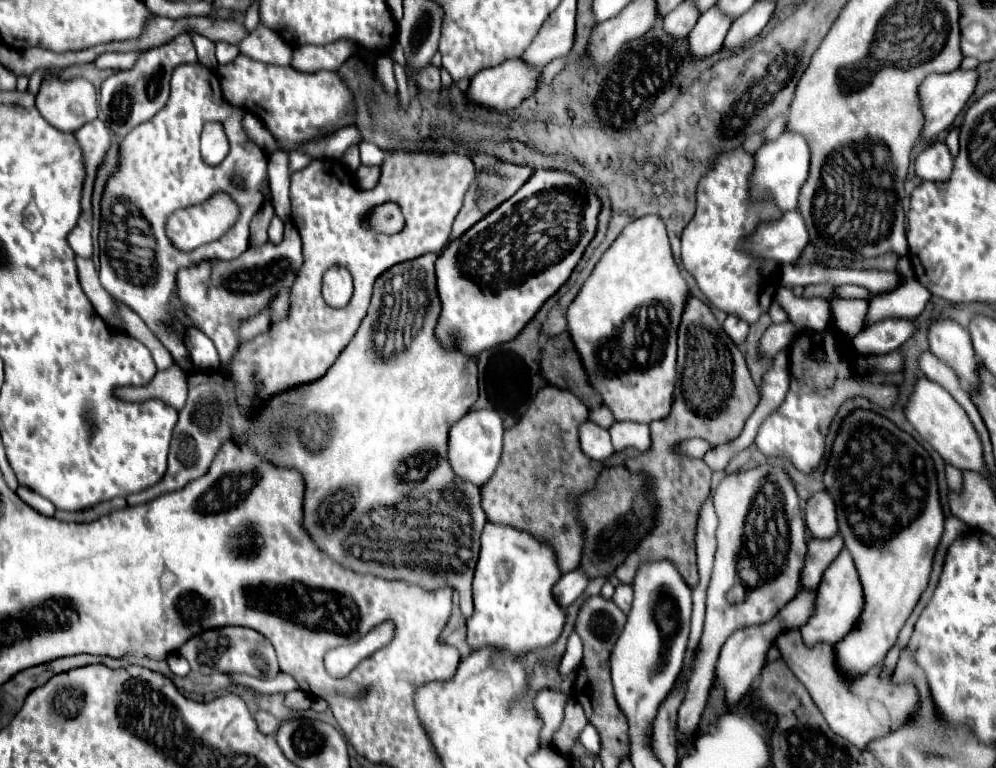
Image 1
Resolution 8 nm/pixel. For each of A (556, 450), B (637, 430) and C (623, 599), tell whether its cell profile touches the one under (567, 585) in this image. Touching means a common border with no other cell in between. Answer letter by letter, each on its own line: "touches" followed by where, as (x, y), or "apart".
A: touches (570, 571)
B: apart
C: apart

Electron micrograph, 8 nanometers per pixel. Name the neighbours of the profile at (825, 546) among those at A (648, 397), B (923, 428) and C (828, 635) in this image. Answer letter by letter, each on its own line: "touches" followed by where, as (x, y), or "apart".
A: apart
B: apart
C: touches (827, 567)

